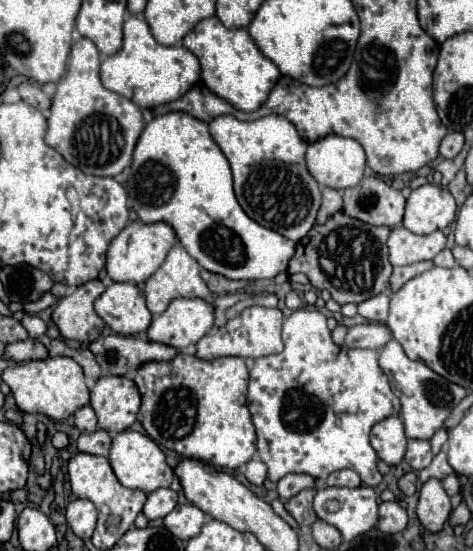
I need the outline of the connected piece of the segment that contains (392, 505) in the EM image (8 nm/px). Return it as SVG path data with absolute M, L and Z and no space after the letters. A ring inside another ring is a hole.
M386 501L380 505L380 521L378 529L386 535L394 535L404 531L408 525L408 515L404 507L400 507L396 501Z

